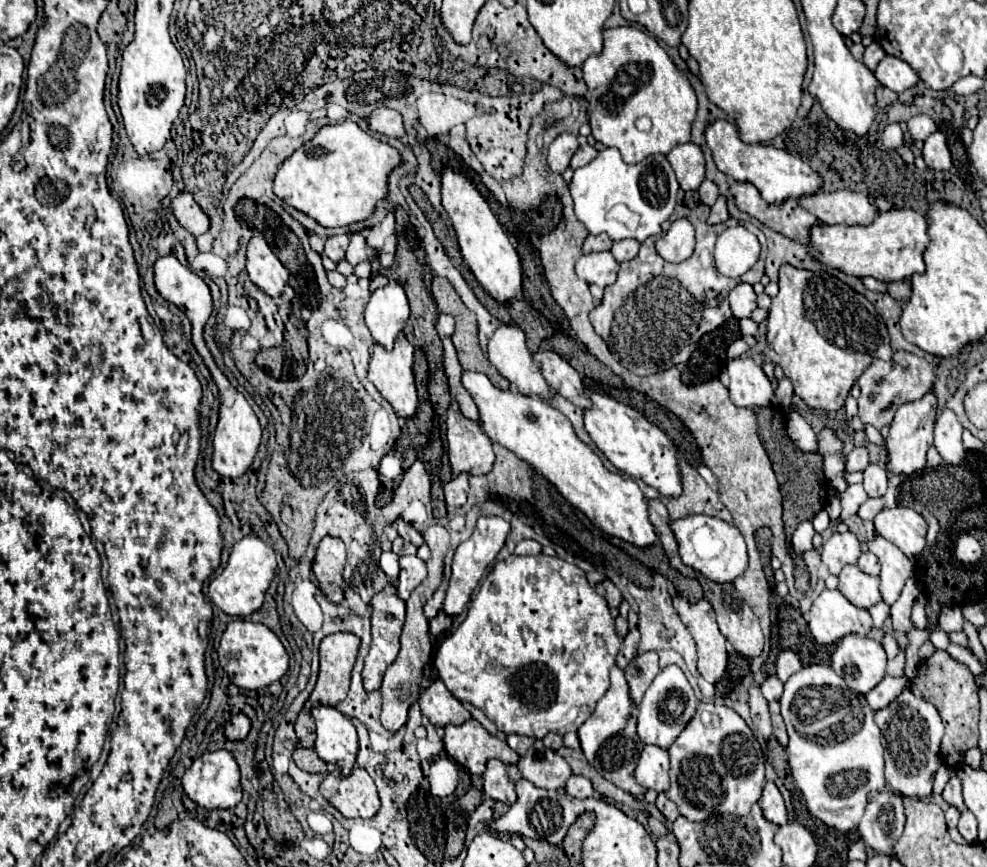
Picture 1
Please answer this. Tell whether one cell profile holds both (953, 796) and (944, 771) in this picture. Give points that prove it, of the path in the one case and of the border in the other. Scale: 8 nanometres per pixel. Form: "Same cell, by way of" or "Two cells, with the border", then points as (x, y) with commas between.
Two cells, with the border (941, 796), (941, 794), (944, 792), (944, 787), (946, 786), (946, 783), (948, 783), (950, 777), (956, 773)

